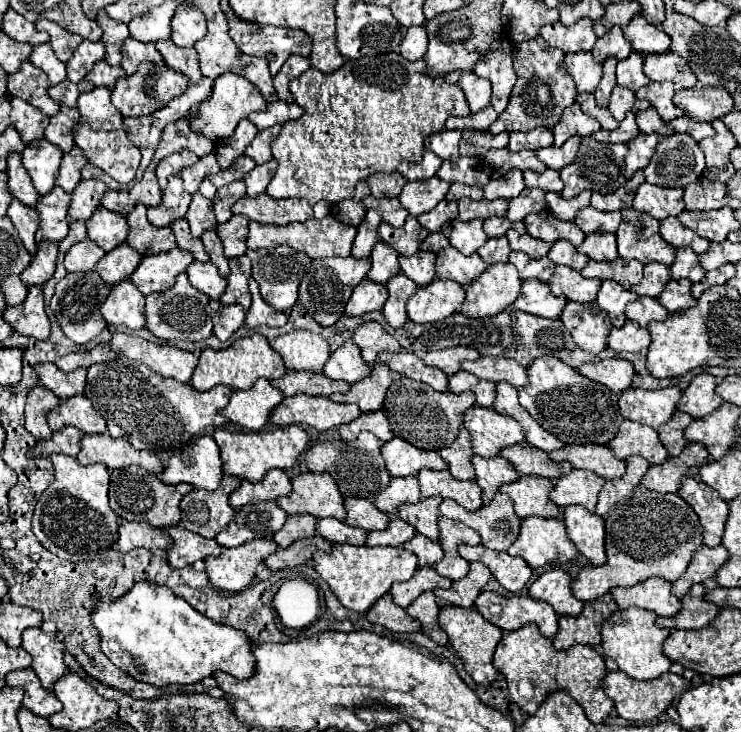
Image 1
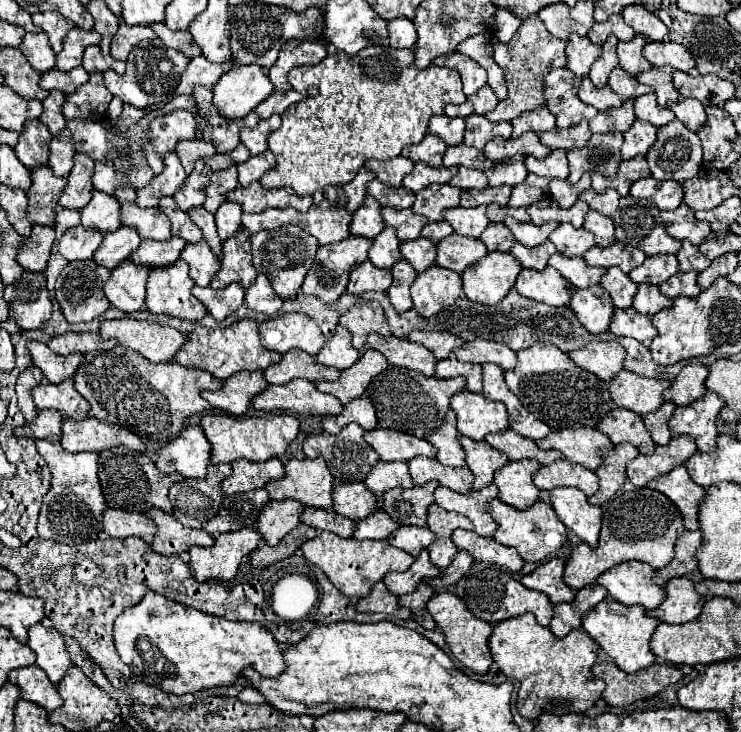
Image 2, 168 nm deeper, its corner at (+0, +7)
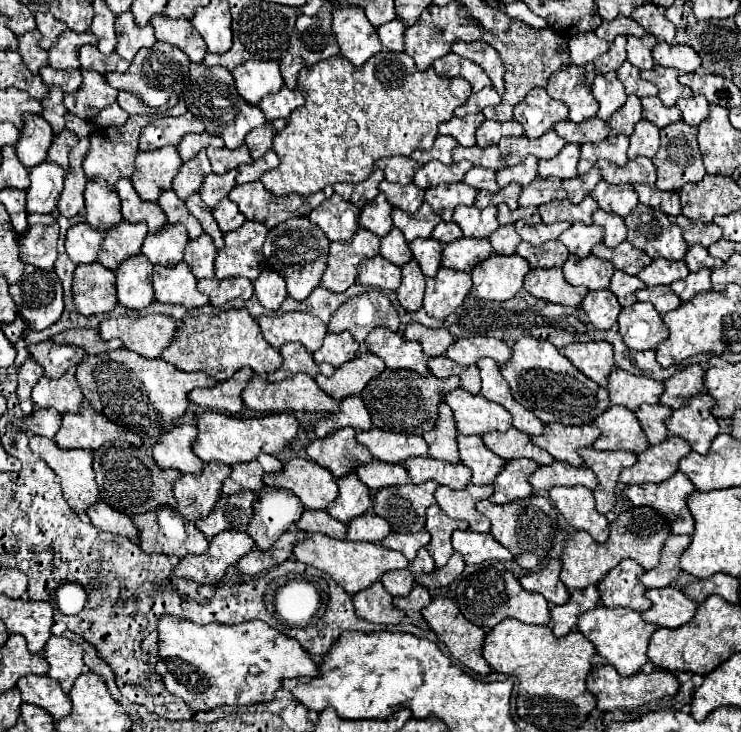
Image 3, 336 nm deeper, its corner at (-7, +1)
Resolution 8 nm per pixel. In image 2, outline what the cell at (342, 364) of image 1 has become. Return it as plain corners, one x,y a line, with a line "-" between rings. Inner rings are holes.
336,327
334,335
324,343
324,347
320,349
320,353
316,353
316,361
320,365
336,367
338,371
348,369
350,365
356,363
356,357
360,357
360,353
352,347
350,339
352,337
348,335
348,329

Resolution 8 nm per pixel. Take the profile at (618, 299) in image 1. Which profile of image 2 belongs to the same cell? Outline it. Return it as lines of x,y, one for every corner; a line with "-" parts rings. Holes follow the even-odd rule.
610,267
606,271
606,275
602,277
600,285
610,293
614,305
618,309
628,309
632,305
632,297
638,289
636,283
630,281
630,277
626,273
622,273
618,267

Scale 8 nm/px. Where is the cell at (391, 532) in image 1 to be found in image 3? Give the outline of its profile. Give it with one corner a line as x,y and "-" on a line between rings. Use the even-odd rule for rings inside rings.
373,511
361,515
359,519
353,519
349,523
347,539
349,541
369,541
369,543
381,543
391,533
391,527
387,521
383,521

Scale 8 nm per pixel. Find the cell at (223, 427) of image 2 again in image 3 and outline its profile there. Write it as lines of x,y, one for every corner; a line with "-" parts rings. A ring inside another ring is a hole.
207,411
197,419
197,429
199,429
199,435
195,439
195,453
201,461
205,463
219,461
225,465
235,465
243,461
253,461
261,453
279,455
297,435
299,423
295,415
291,413
265,415
265,417
255,417
255,419
239,419
239,417
231,417
225,413

